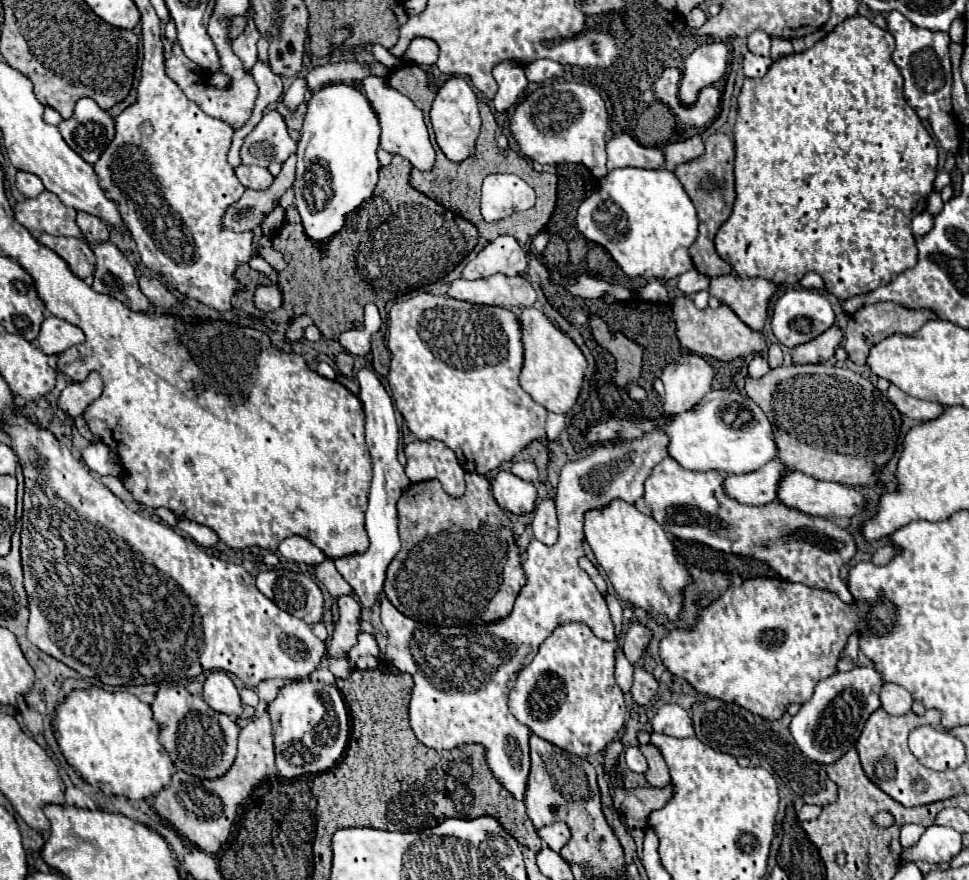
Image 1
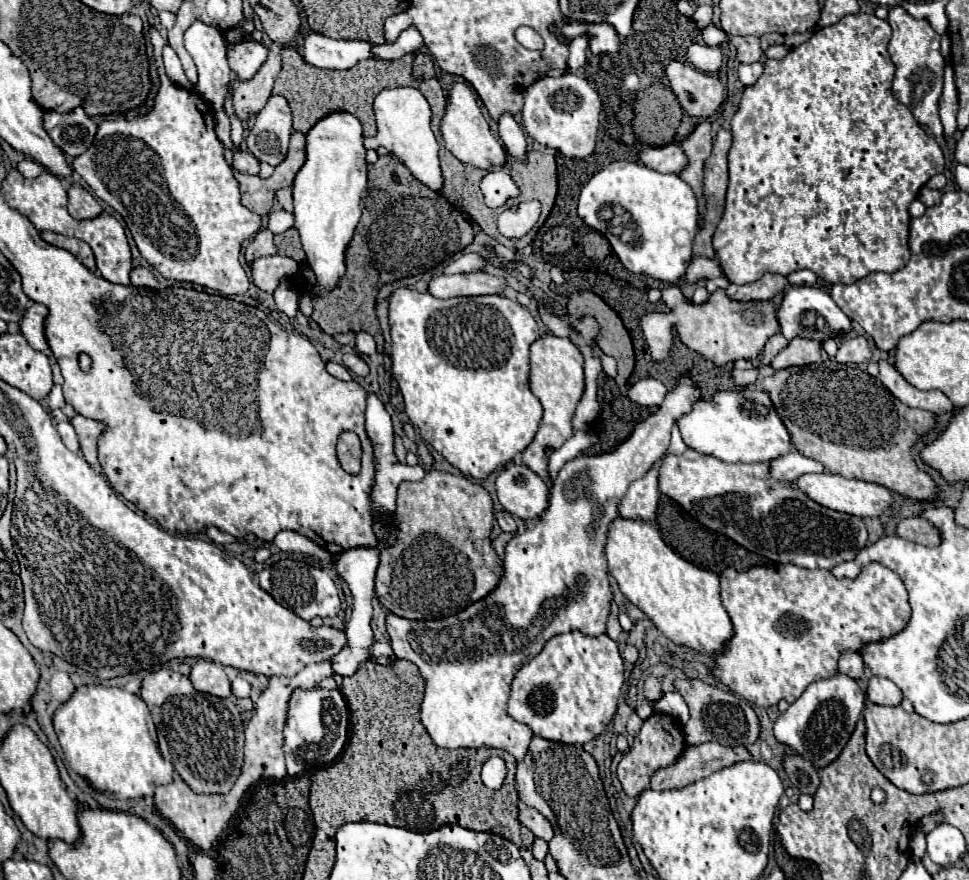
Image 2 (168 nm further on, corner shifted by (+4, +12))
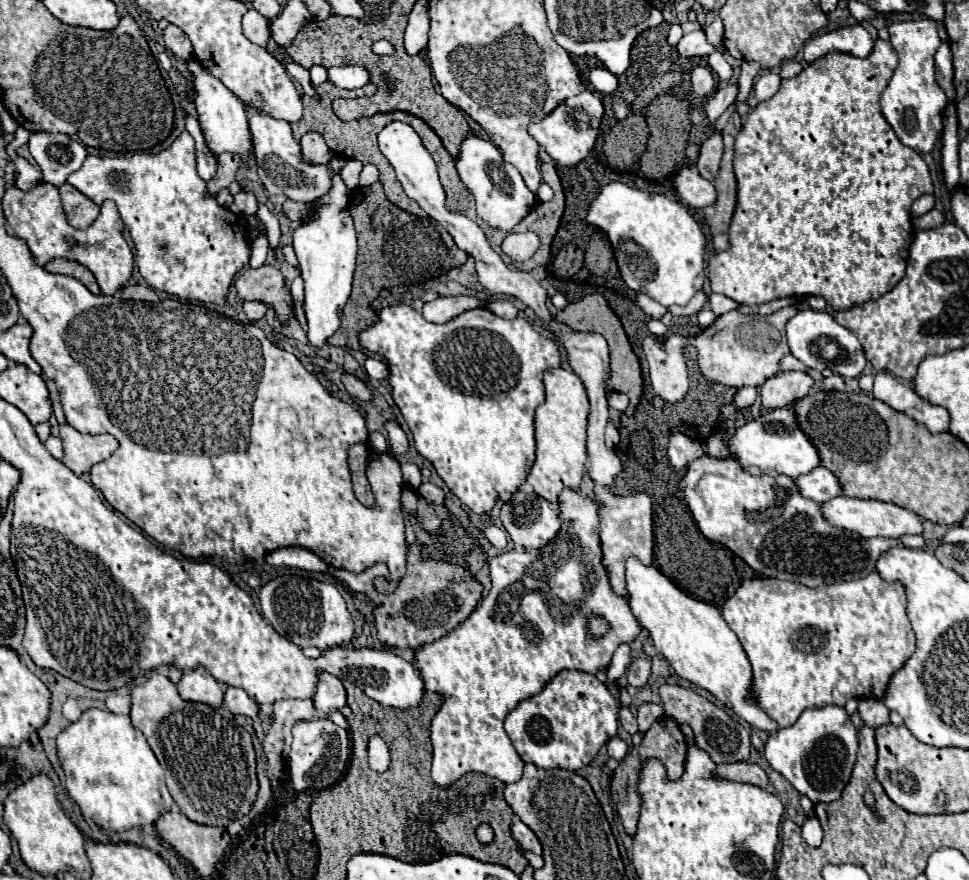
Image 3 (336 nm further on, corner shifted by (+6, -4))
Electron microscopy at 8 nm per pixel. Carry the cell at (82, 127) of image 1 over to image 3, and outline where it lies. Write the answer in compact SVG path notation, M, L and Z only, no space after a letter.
M34 132L30 136L30 154L42 170L42 180L54 186L66 182L68 174L76 172L86 160L86 148L66 134Z

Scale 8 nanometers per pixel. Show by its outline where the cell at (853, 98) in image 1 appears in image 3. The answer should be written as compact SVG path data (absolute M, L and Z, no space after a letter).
M876 40L874 50L868 58L856 58L848 54L828 54L814 64L804 66L802 74L796 78L782 80L780 90L766 102L758 104L750 114L746 124L736 136L736 152L734 152L734 172L738 178L738 206L730 224L730 250L716 252L708 258L708 278L712 292L724 294L738 304L764 304L776 298L788 296L822 296L836 312L848 310L852 306L860 306L868 300L876 300L882 294L890 292L904 276L906 270L906 236L908 246L912 244L912 220L910 220L910 206L922 194L932 194L934 186L930 180L930 172L922 156L910 148L906 148L898 136L894 134L892 126L884 120L880 112L880 94L888 86L892 72L896 70L896 50L890 42Z

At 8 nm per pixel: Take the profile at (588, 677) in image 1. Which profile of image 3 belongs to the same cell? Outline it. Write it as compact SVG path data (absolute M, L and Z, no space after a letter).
M564 670L556 678L552 678L540 694L520 702L506 716L504 728L510 736L516 752L520 754L520 758L524 762L532 762L538 768L564 768L564 770L578 772L594 760L600 746L604 746L610 738L616 736L616 730L618 730L618 702L610 694L610 690L600 680L596 680L596 676L582 674L582 672L576 672L576 670L572 670L572 672Z

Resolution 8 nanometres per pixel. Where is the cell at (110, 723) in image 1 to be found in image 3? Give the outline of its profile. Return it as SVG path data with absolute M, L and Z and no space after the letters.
M90 708L82 714L82 718L70 724L58 736L58 758L62 762L62 770L66 774L66 788L74 802L80 806L86 820L92 820L104 830L124 832L136 826L154 824L162 814L162 794L160 780L164 776L162 766L158 764L154 752L150 750L144 734L130 724L130 716L118 716L108 710Z

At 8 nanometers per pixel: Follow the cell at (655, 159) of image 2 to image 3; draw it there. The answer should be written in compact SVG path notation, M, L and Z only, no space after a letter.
M682 168L674 178L674 188L678 196L692 208L708 208L716 202L718 194L710 180L702 178L692 168Z

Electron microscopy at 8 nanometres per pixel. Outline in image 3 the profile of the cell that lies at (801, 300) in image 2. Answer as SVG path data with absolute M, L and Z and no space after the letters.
M812 308L800 310L794 318L788 320L786 332L788 332L788 346L792 356L804 362L808 368L814 368L820 372L824 368L830 368L834 374L844 378L858 378L866 368L868 360L864 356L864 350L858 338L850 330L840 326L834 320L834 316L828 312L818 312Z

